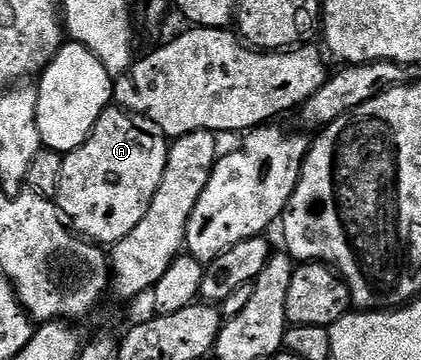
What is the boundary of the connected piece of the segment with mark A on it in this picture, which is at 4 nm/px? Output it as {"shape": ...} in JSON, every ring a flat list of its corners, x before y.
{"shape":[[99,114,84,145,63,158,56,206,79,236,99,245,113,245,128,237,148,213,170,149,161,134,145,129,150,130,129,114]]}

